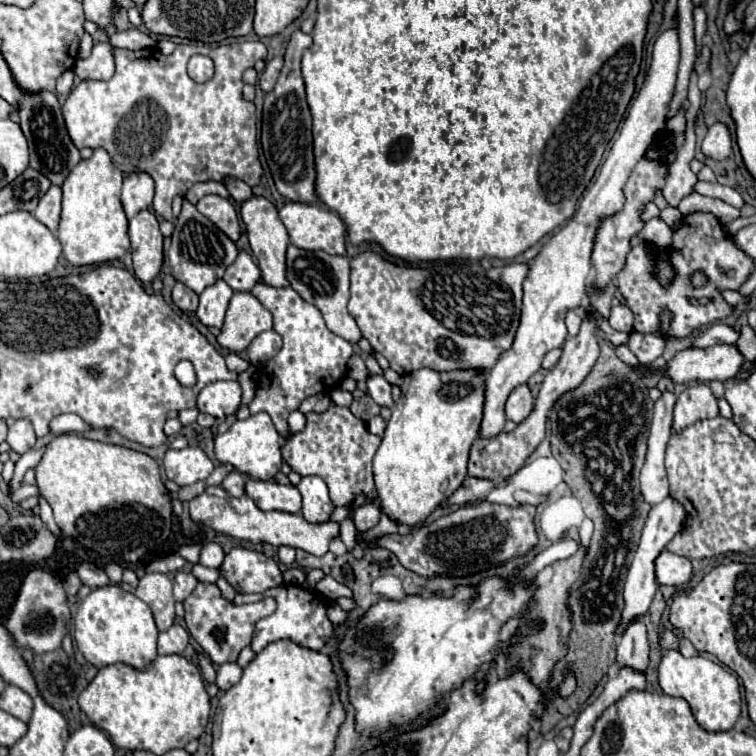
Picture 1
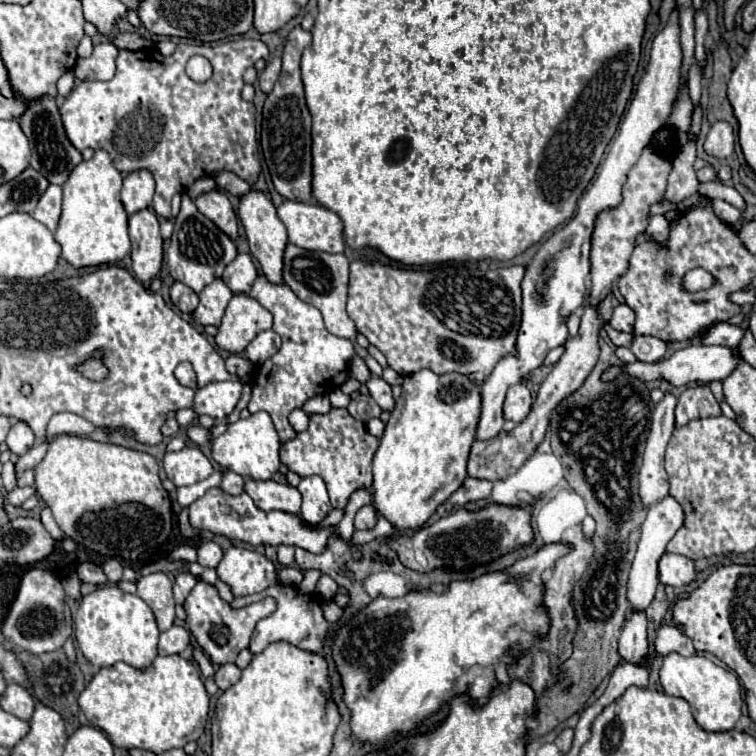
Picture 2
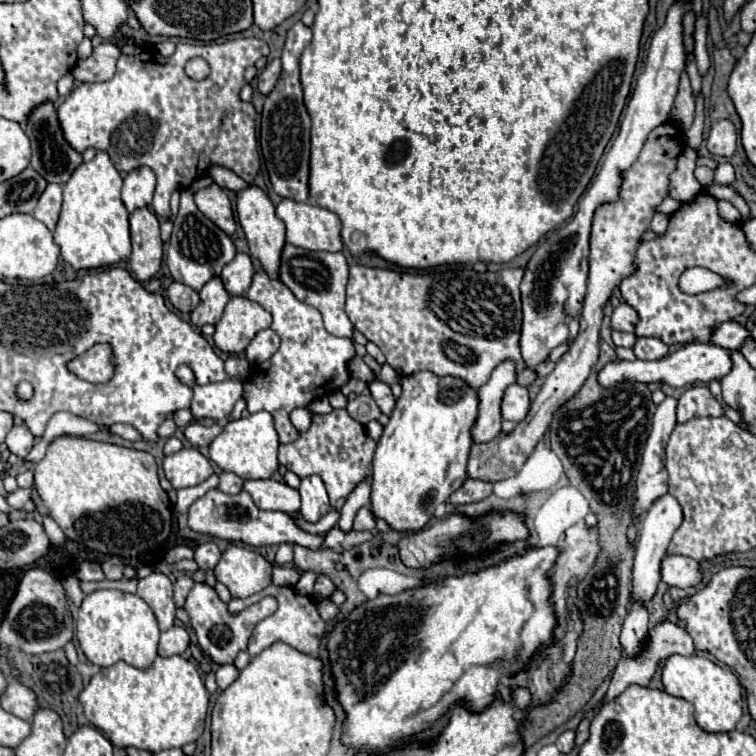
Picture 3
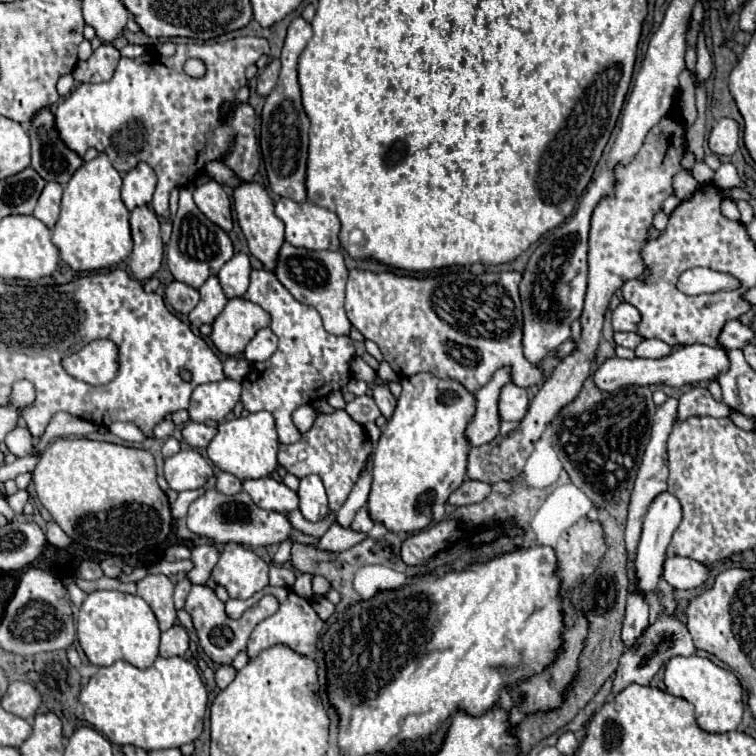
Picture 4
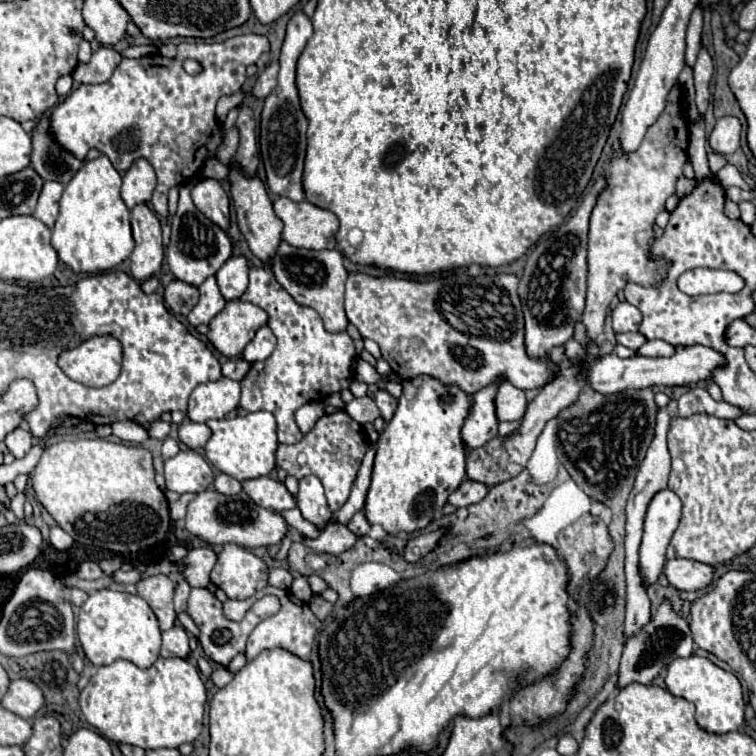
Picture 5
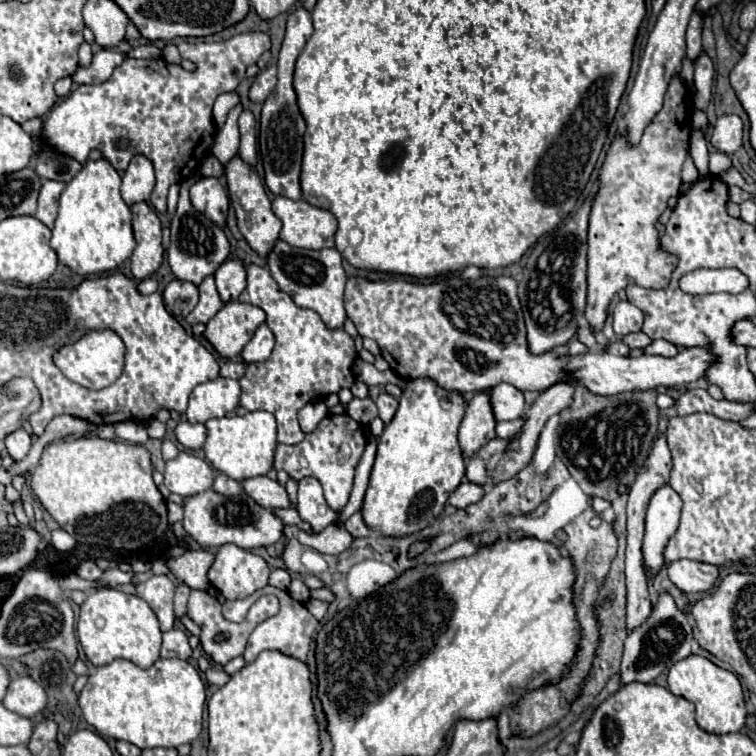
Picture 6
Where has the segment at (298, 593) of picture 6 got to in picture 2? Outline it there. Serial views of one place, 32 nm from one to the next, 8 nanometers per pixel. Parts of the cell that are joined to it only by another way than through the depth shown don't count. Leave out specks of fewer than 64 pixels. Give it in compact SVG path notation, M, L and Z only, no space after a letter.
M306 570L302 582L300 582L296 588L298 588L302 594L312 594L318 578L320 578L320 572L318 572L318 570Z

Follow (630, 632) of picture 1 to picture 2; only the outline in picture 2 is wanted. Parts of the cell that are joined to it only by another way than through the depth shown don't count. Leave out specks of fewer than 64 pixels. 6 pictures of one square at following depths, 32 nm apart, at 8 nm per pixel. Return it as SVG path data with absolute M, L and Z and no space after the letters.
M636 610L628 614L622 634L618 638L620 644L620 658L626 662L644 662L648 654L648 640L646 640L646 612Z

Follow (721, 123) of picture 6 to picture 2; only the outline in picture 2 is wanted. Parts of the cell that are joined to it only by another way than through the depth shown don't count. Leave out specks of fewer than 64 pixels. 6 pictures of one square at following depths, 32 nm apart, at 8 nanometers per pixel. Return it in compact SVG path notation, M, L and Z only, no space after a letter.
M716 122L712 124L704 150L716 158L728 158L734 154L734 128L728 122Z

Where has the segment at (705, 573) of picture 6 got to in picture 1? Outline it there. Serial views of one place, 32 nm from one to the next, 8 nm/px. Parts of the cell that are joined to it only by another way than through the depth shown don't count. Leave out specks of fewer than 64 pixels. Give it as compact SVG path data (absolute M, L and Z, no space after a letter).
M664 550L656 558L656 578L660 584L670 584L680 588L692 580L692 562L684 556Z

